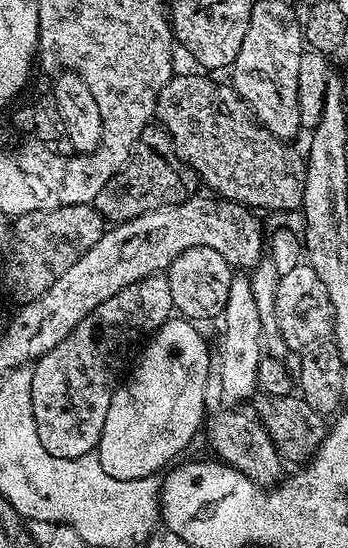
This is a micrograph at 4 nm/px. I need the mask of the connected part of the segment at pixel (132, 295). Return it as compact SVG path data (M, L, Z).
M165 273L153 274L136 284L128 284L112 300L104 300L52 352L33 363L32 416L36 420L36 436L40 436L40 444L44 444L48 456L75 458L97 451L108 406L123 373L122 357L133 342L141 343L160 329L173 310Z

